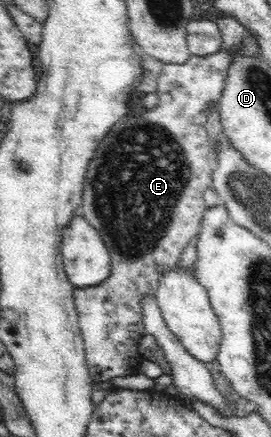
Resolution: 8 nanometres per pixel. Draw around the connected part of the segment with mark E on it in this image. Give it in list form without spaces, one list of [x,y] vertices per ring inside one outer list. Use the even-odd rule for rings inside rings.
[[[218,53],[215,55],[193,55],[188,56],[187,62],[183,63],[171,63],[163,64],[161,76],[157,79],[157,96],[159,101],[156,107],[143,112],[143,114],[134,117],[123,118],[122,121],[113,125],[113,128],[106,133],[105,138],[99,141],[97,150],[85,174],[83,182],[83,190],[80,202],[80,209],[83,218],[87,219],[87,222],[94,226],[98,233],[101,235],[103,241],[109,249],[111,255],[111,276],[107,280],[97,284],[97,286],[87,286],[83,288],[76,287],[73,290],[72,304],[75,305],[76,316],[79,317],[79,328],[81,340],[83,340],[83,352],[85,352],[85,359],[87,359],[87,372],[93,377],[94,383],[101,383],[111,381],[115,376],[129,376],[137,372],[140,365],[141,356],[139,352],[136,352],[135,344],[137,344],[137,338],[143,336],[146,332],[145,325],[143,324],[143,309],[139,308],[139,298],[141,295],[151,294],[155,295],[157,292],[157,286],[159,286],[159,269],[157,268],[173,268],[177,266],[177,260],[179,260],[181,252],[185,248],[185,244],[189,240],[195,240],[198,236],[199,228],[203,220],[203,212],[207,210],[207,205],[203,199],[203,194],[207,188],[212,188],[211,182],[213,182],[213,170],[215,168],[214,153],[211,149],[211,144],[208,138],[205,124],[207,124],[207,116],[211,114],[211,106],[217,105],[219,102],[220,91],[223,90],[224,80],[224,68],[225,64],[231,62],[232,54]],[[169,259],[174,259],[175,264],[171,264]]]

